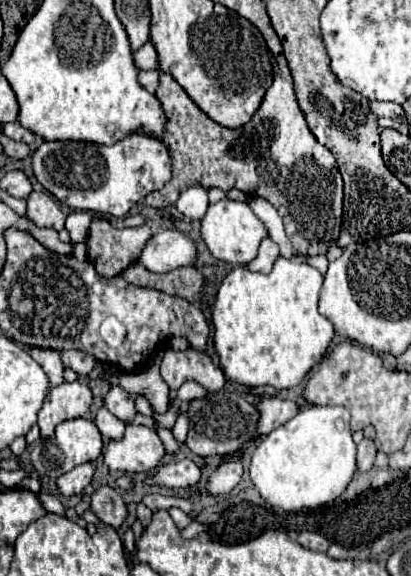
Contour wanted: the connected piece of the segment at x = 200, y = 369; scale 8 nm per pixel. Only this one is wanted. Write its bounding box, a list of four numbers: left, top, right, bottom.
[160,349,228,393]

